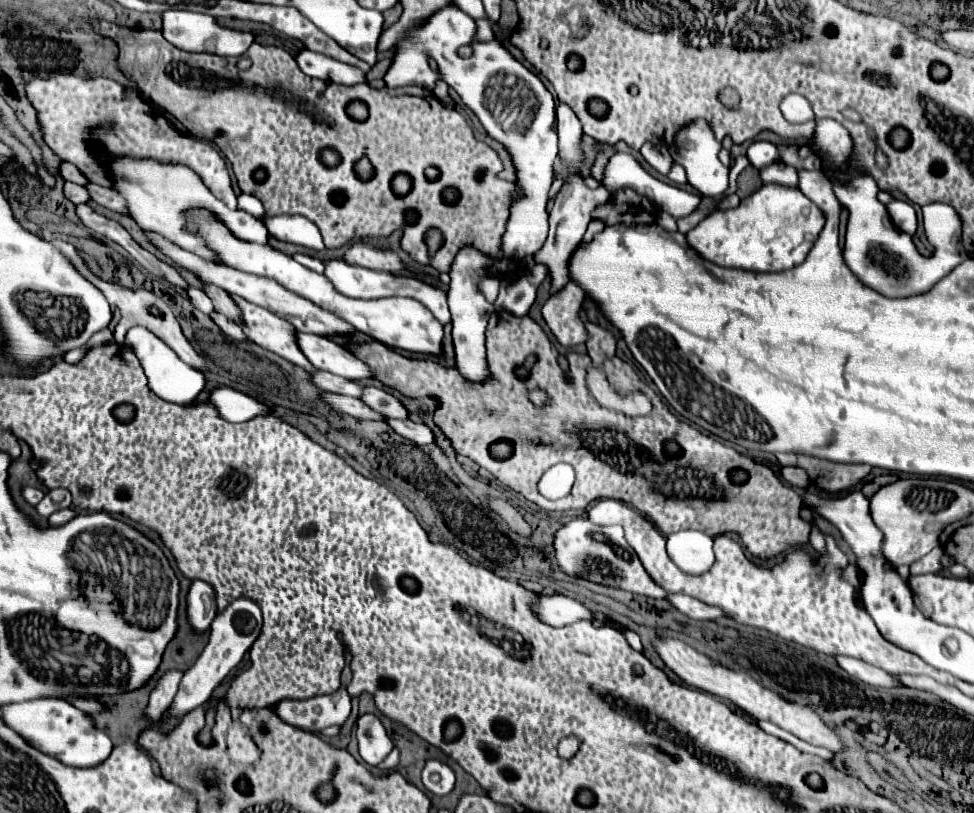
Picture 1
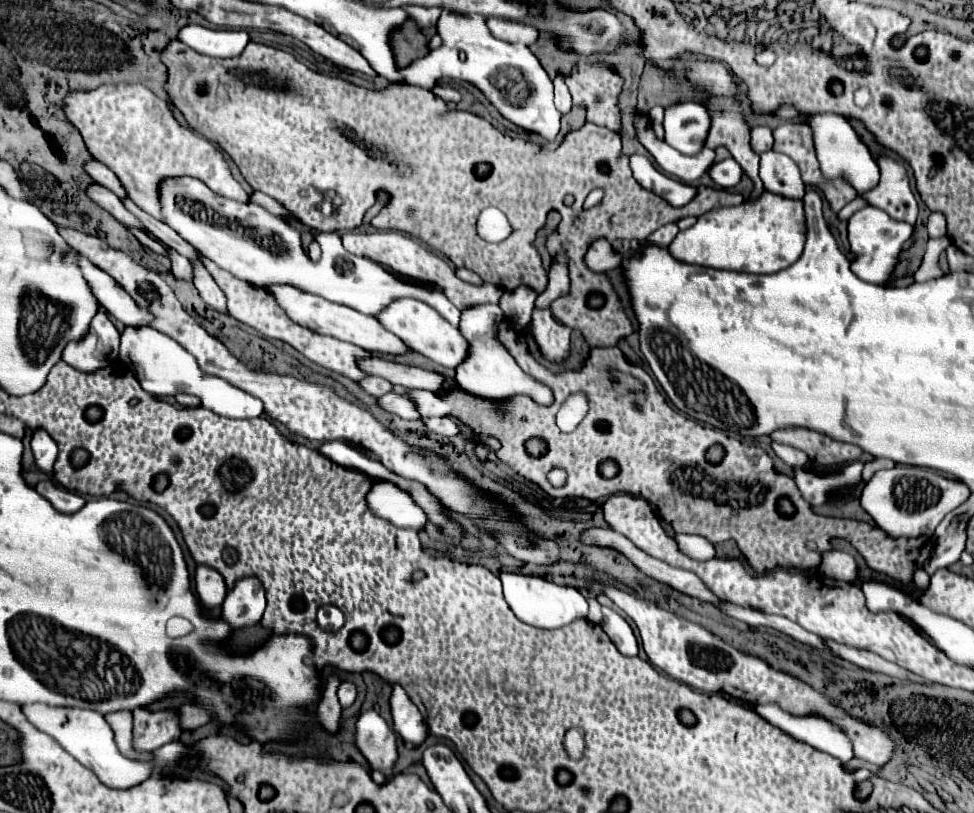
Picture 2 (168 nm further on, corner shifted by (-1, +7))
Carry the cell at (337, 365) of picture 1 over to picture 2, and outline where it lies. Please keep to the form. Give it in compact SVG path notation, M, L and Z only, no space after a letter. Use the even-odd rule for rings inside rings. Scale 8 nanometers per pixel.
M373 357L373 361L369 361L365 369L369 369L369 375L379 375L391 381L393 385L401 385L405 389L425 389L431 393L439 393L445 383L445 377L441 373L427 371L421 367L409 367L393 361L383 361L377 357Z

